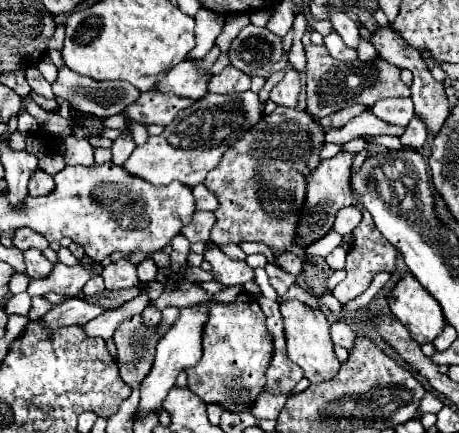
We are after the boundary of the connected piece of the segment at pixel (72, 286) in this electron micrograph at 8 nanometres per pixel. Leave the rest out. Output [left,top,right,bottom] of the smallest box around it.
[27,262,103,298]

